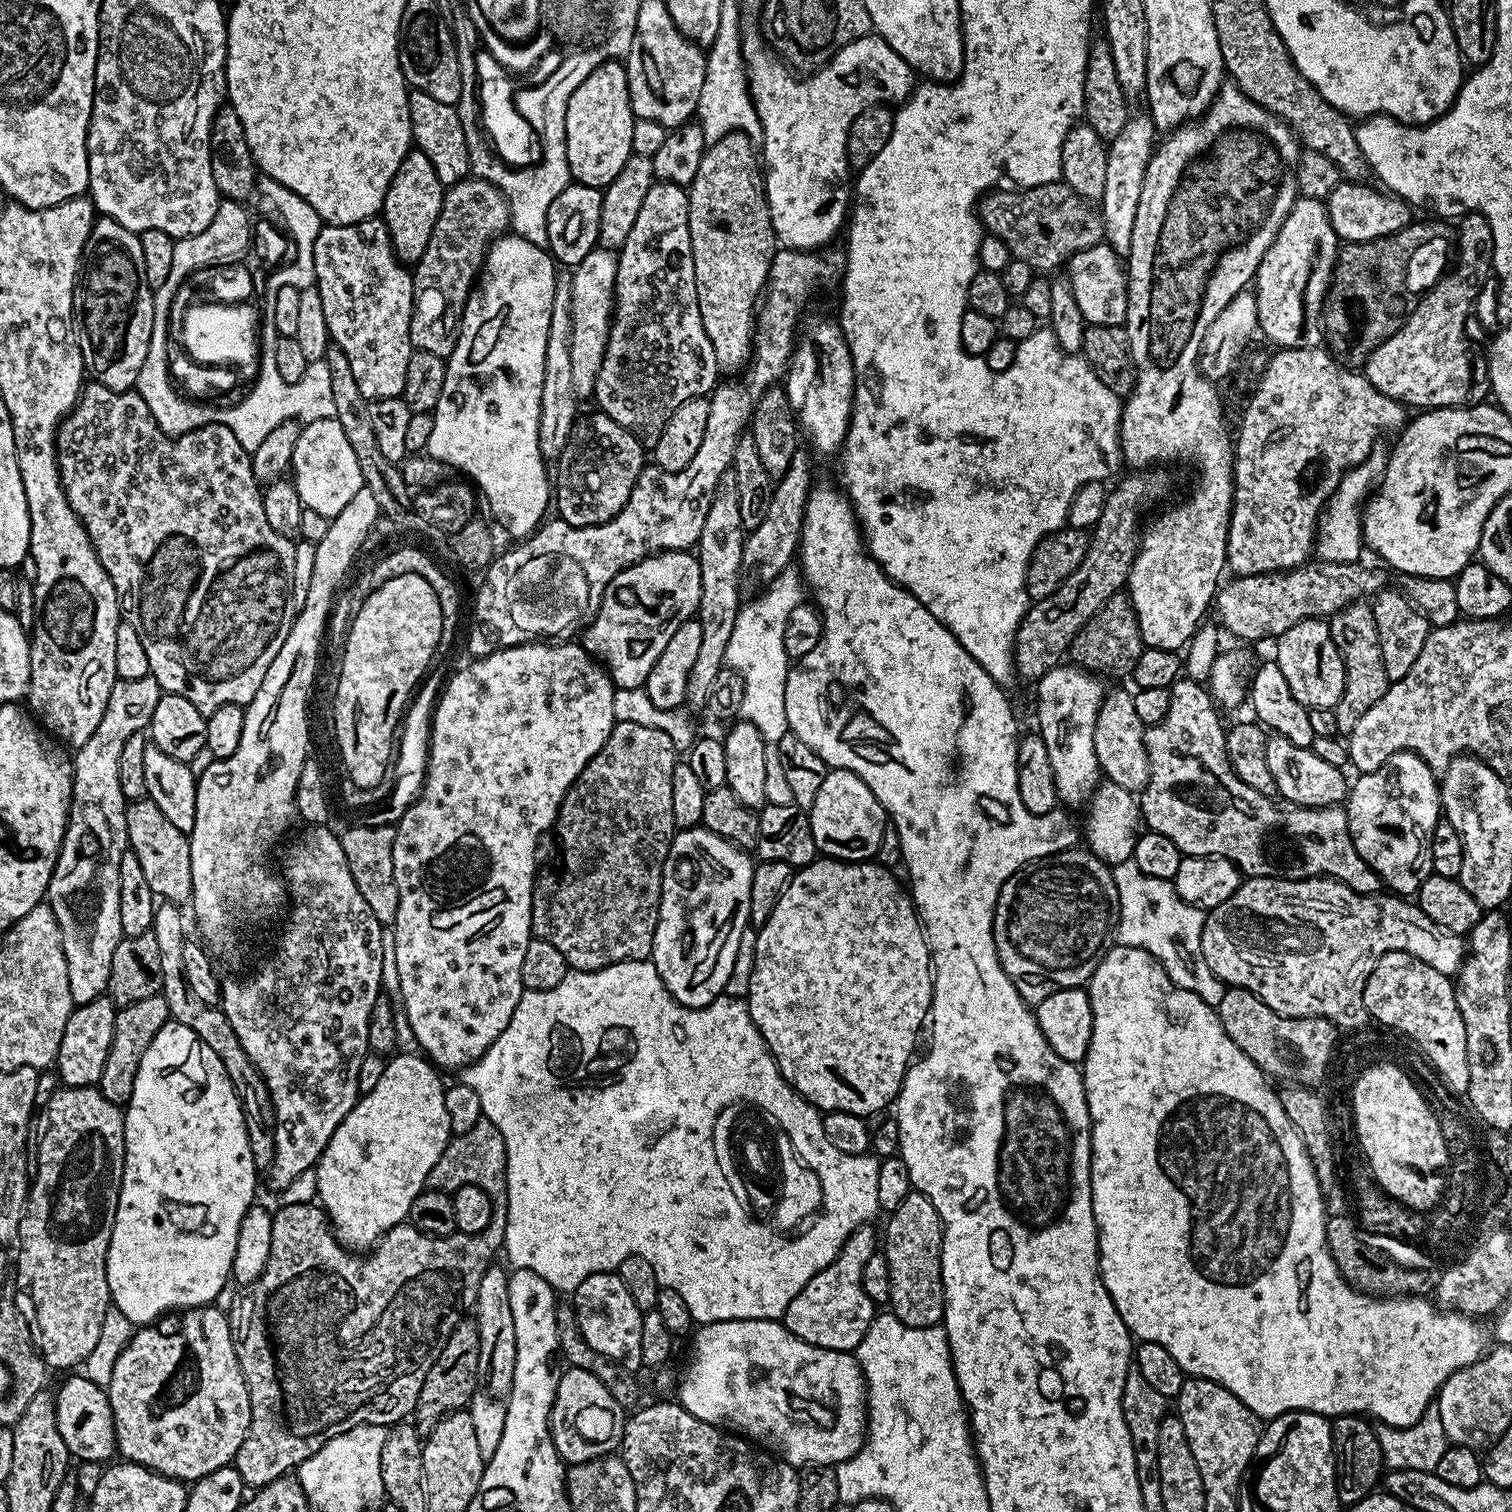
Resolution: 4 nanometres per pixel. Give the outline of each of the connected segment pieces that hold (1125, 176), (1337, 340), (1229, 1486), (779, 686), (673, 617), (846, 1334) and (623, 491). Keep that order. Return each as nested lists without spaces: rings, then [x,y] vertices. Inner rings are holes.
[[[1141,110],[1137,116],[1136,113],[1129,115],[1126,126],[1122,126],[1122,134],[1118,134],[1118,138],[1114,138],[1107,145],[1106,188],[1102,190],[1102,198],[1098,201],[1098,211],[1104,222],[1104,240],[1120,258],[1127,257],[1130,250],[1130,238],[1134,234],[1134,214],[1138,214],[1138,198],[1142,194],[1142,182],[1148,169],[1148,160],[1154,151],[1152,132],[1154,133],[1152,117],[1147,111]]]
[[[1428,220],[1425,224],[1413,222],[1392,236],[1376,240],[1348,242],[1336,253],[1336,263],[1331,269],[1332,285],[1328,288],[1328,301],[1324,304],[1324,340],[1327,351],[1343,368],[1363,369],[1368,355],[1382,342],[1389,340],[1407,322],[1409,312],[1416,308],[1416,301],[1429,292],[1450,264],[1450,241],[1454,232],[1450,227]]]
[[[1199,1378],[1185,1379],[1174,1408],[1184,1424],[1190,1450],[1200,1463],[1205,1501],[1212,1505],[1234,1499],[1240,1492],[1240,1475],[1244,1472],[1244,1456],[1240,1452],[1246,1451],[1256,1436],[1257,1421],[1251,1410],[1216,1381]]]
[[[795,571],[781,573],[759,595],[749,599],[749,604],[747,601],[741,607],[734,622],[734,634],[730,634],[730,643],[726,645],[725,665],[745,682],[745,697],[742,698],[739,715],[745,721],[756,716],[752,724],[755,728],[772,728],[772,732],[768,732],[768,742],[781,740],[790,730],[786,718],[786,678],[790,661],[782,646],[782,633],[786,631],[786,618],[790,618],[790,610],[802,602],[800,588],[802,580]]]
[[[681,550],[679,552],[673,552],[671,554],[653,554],[648,556],[645,560],[641,560],[638,564],[631,564],[629,568],[619,572],[613,580],[606,586],[604,591],[604,597],[600,599],[599,608],[595,609],[594,615],[596,616],[592,620],[592,625],[584,632],[584,640],[582,639],[582,647],[589,656],[598,658],[599,663],[606,669],[609,676],[612,678],[612,684],[614,688],[620,689],[636,689],[641,688],[644,685],[646,678],[650,674],[650,670],[654,668],[654,664],[658,662],[659,655],[662,651],[666,650],[667,643],[671,638],[674,638],[675,631],[679,626],[684,625],[689,619],[691,619],[698,611],[700,607],[700,561],[695,555],[689,554],[687,551]]]
[[[857,1230],[848,1238],[835,1261],[824,1268],[796,1295],[785,1310],[782,1323],[800,1340],[835,1352],[859,1349],[862,1338],[872,1325],[872,1300],[860,1285],[864,1263],[872,1256],[872,1236],[868,1230]]]
[[[593,410],[589,416],[583,416],[572,421],[570,438],[560,452],[560,459],[554,464],[554,508],[560,511],[557,512],[559,519],[575,528],[589,528],[595,524],[607,524],[612,521],[626,506],[626,502],[633,499],[632,491],[636,479],[646,467],[645,449],[627,428],[623,428],[621,424],[614,422],[614,418],[599,410]]]

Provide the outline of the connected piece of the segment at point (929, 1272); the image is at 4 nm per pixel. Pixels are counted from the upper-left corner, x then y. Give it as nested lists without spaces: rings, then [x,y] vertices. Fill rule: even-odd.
[[[909,1194],[896,1211],[887,1217],[888,1233],[884,1248],[888,1251],[888,1280],[896,1295],[894,1315],[911,1328],[934,1328],[944,1318],[944,1279],[940,1273],[942,1225],[936,1207],[928,1197]]]

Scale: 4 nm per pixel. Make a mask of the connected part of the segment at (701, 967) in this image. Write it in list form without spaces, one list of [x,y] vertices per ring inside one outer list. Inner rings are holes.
[[[703,826],[685,828],[672,837],[672,845],[664,860],[660,917],[650,959],[656,965],[670,995],[686,1008],[704,1008],[727,989],[724,987],[727,986],[728,979],[736,968],[736,959],[740,956],[740,939],[744,936],[744,928],[749,927],[753,867],[753,857],[747,851],[714,835]]]

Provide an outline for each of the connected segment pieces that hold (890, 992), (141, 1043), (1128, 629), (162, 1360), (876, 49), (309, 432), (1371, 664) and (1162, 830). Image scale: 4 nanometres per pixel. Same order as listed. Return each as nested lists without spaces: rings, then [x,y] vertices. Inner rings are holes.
[[[817,858],[793,875],[782,898],[778,898],[778,906],[774,906],[774,914],[770,914],[768,921],[755,933],[756,953],[752,956],[752,973],[748,976],[748,996],[746,995],[748,1013],[756,1023],[756,1029],[764,1035],[784,1079],[824,1114],[849,1112],[868,1118],[871,1117],[871,1112],[886,1107],[888,1103],[889,1107],[900,1095],[904,1074],[910,1067],[912,1051],[916,1048],[916,1035],[923,1024],[925,1027],[930,1016],[934,973],[928,937],[924,934],[924,926],[911,895],[906,891],[905,885],[903,888],[892,876],[895,875],[889,869],[880,867],[876,862]]]
[[[163,995],[142,998],[142,1002],[125,1004],[117,1011],[114,1022],[114,1038],[110,1050],[106,1054],[106,1066],[102,1066],[100,1075],[100,1092],[111,1104],[117,1106],[127,1105],[134,1090],[134,1078],[138,1074],[138,1066],[142,1056],[150,1046],[150,1042],[162,1030],[164,1024],[169,1023],[168,1007]]]
[[[1127,594],[1111,596],[1099,612],[1093,614],[1078,630],[1072,640],[1070,660],[1075,667],[1089,673],[1101,674],[1109,672],[1112,676],[1131,677],[1134,665],[1145,650],[1145,642],[1140,637],[1140,627],[1136,611],[1132,605],[1132,597]]]
[[[205,1306],[183,1309],[179,1315],[165,1315],[155,1326],[144,1326],[137,1332],[140,1333],[137,1336],[135,1333],[124,1345],[124,1349],[120,1351],[120,1357],[116,1360],[112,1377],[106,1386],[108,1401],[112,1407],[112,1421],[116,1423],[116,1447],[119,1455],[125,1461],[141,1464],[144,1468],[159,1472],[161,1476],[171,1476],[173,1480],[181,1482],[195,1482],[214,1470],[229,1467],[235,1461],[236,1451],[242,1446],[244,1436],[248,1433],[254,1415],[254,1400],[246,1386],[240,1363],[236,1357],[233,1325],[232,1328],[228,1325],[227,1318],[216,1309],[216,1306]]]
[[[753,28],[744,32],[743,67],[748,78],[748,95],[751,96],[752,105],[760,119],[760,134],[762,145],[764,144],[762,164],[766,169],[762,179],[764,194],[768,198],[772,231],[784,248],[820,250],[829,242],[835,241],[832,239],[835,238],[836,231],[839,228],[841,231],[846,224],[846,213],[850,208],[850,188],[849,185],[848,188],[844,185],[844,179],[850,175],[846,142],[854,118],[858,118],[858,114],[862,114],[867,108],[887,105],[887,100],[907,100],[914,92],[914,73],[912,67],[884,39],[869,34],[851,40],[845,48],[835,52],[824,67],[801,78],[789,71],[773,55],[763,35]]]
[[[334,418],[314,420],[301,427],[298,446],[294,446],[290,476],[300,495],[301,505],[318,510],[318,514],[329,518],[338,515],[346,507],[346,502],[350,502],[350,498],[354,498],[354,494],[364,487],[358,454],[354,454],[354,446],[350,446],[346,430],[342,430]]]
[[[1357,602],[1346,605],[1330,617],[1328,624],[1330,634],[1334,638],[1334,646],[1338,646],[1338,654],[1344,663],[1344,689],[1342,698],[1334,709],[1336,714],[1337,733],[1347,734],[1358,726],[1358,718],[1386,694],[1390,683],[1386,674],[1386,666],[1382,666],[1382,650],[1378,642],[1378,622],[1372,613],[1372,605],[1368,602]]]
[[[1181,678],[1172,685],[1170,689],[1172,697],[1170,698],[1170,710],[1166,714],[1166,718],[1162,718],[1162,722],[1145,727],[1144,745],[1146,746],[1146,754],[1148,755],[1148,765],[1150,766],[1150,774],[1148,775],[1148,785],[1142,789],[1138,796],[1138,812],[1149,829],[1158,834],[1166,834],[1166,838],[1170,838],[1170,842],[1174,842],[1174,846],[1178,846],[1178,850],[1184,856],[1221,856],[1227,860],[1231,860],[1245,877],[1254,876],[1278,876],[1281,880],[1315,880],[1317,878],[1331,878],[1340,881],[1342,884],[1354,889],[1355,892],[1363,892],[1365,894],[1376,894],[1381,891],[1382,881],[1380,876],[1375,872],[1366,861],[1358,854],[1358,850],[1354,846],[1354,842],[1350,838],[1350,830],[1348,829],[1348,813],[1343,807],[1333,806],[1331,808],[1301,808],[1299,804],[1281,803],[1281,808],[1275,803],[1273,797],[1258,794],[1258,790],[1250,790],[1250,786],[1246,786],[1246,782],[1242,782],[1234,774],[1234,770],[1228,761],[1226,754],[1226,746],[1224,745],[1225,725],[1220,725],[1221,713],[1218,711],[1218,705],[1212,698],[1211,691],[1203,683]]]

